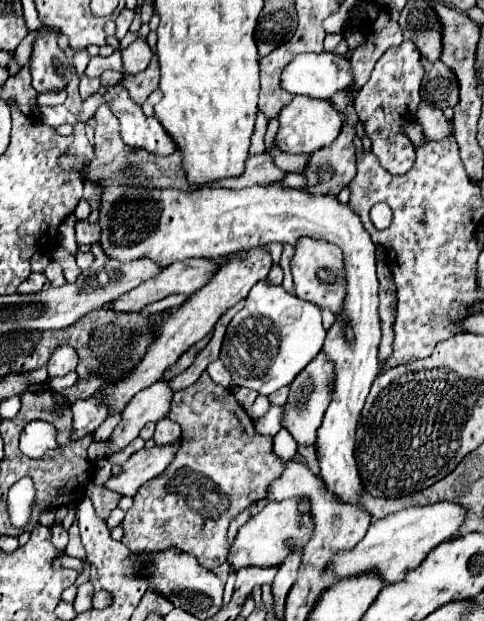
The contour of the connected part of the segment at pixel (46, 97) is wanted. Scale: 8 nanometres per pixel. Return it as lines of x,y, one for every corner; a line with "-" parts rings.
59,89
59,93
39,93
37,103
39,105
61,105
65,103
65,97
67,97
65,89

